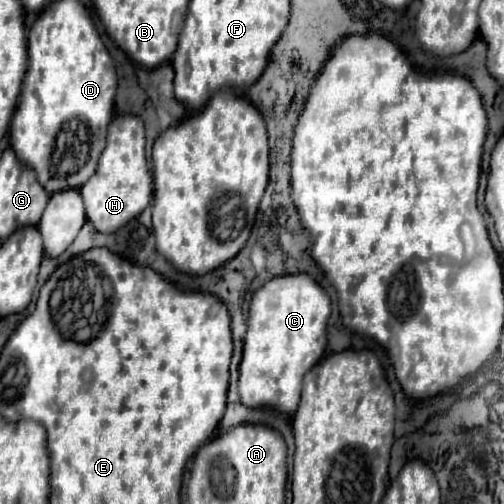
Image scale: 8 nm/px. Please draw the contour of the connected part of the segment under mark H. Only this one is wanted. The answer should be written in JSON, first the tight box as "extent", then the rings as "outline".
{"extent":[80,116,152,234],"outline":[[[116,116],[108,126],[106,148],[100,156],[96,174],[80,188],[84,198],[86,218],[98,232],[112,234],[126,226],[132,218],[140,216],[152,200],[152,176],[144,154],[144,124],[138,116]]]}

